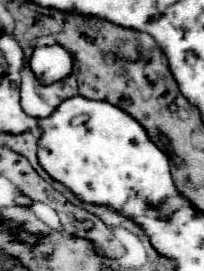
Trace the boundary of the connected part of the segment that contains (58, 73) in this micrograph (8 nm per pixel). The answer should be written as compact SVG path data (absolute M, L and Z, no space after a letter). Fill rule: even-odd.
M56 44L55 49L52 48L52 46L44 48L45 50L47 49L49 56L42 56L42 60L30 60L30 68L38 76L38 80L44 82L44 84L52 84L56 80L64 80L74 70L72 52L66 50L60 44Z

